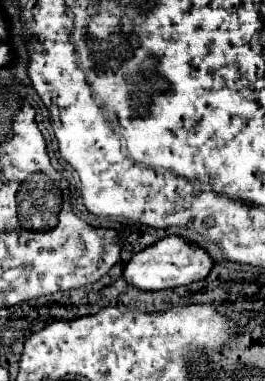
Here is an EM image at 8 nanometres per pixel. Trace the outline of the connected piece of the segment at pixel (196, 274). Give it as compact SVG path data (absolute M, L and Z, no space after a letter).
M165 237L149 247L145 247L143 251L135 253L131 257L131 261L125 265L123 277L135 289L157 291L157 289L171 289L171 287L189 285L193 281L199 281L209 275L211 267L213 267L213 259L205 251L185 243L181 237Z

